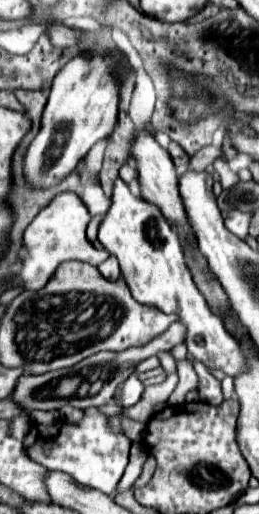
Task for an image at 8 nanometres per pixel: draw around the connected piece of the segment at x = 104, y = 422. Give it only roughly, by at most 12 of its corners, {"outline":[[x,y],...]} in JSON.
{"outline":[[98,407],[32,423],[26,453],[110,495],[132,441]]}

